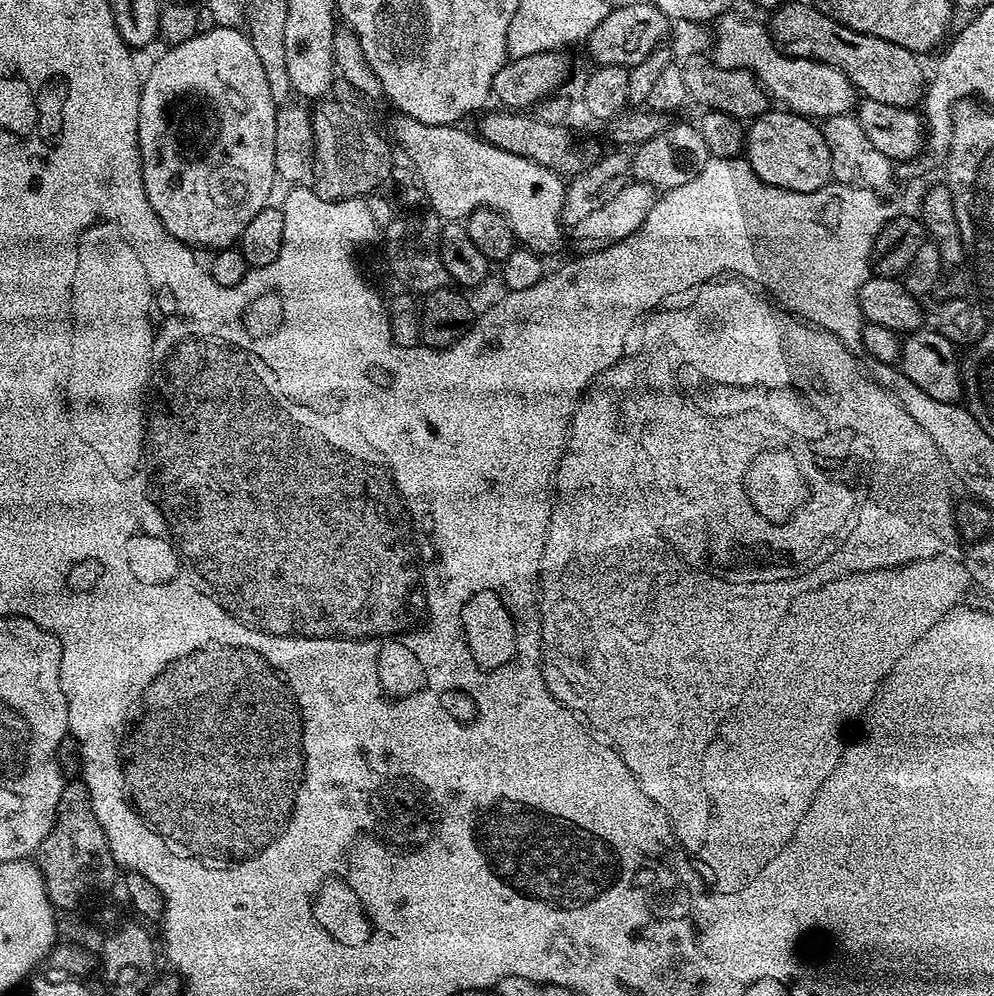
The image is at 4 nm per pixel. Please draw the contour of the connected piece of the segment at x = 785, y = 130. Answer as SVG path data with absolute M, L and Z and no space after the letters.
M769 110L746 128L746 159L762 183L791 192L813 192L832 180L830 146L811 119L787 110Z

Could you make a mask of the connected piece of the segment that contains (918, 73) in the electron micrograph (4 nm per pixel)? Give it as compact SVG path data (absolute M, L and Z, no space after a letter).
M810 2L783 6L771 13L772 21L767 21L768 34L772 43L794 58L817 60L826 66L834 66L856 88L863 99L886 102L886 106L915 109L923 101L926 91L926 68L920 65L921 57L897 44L850 30L833 16L819 12Z

